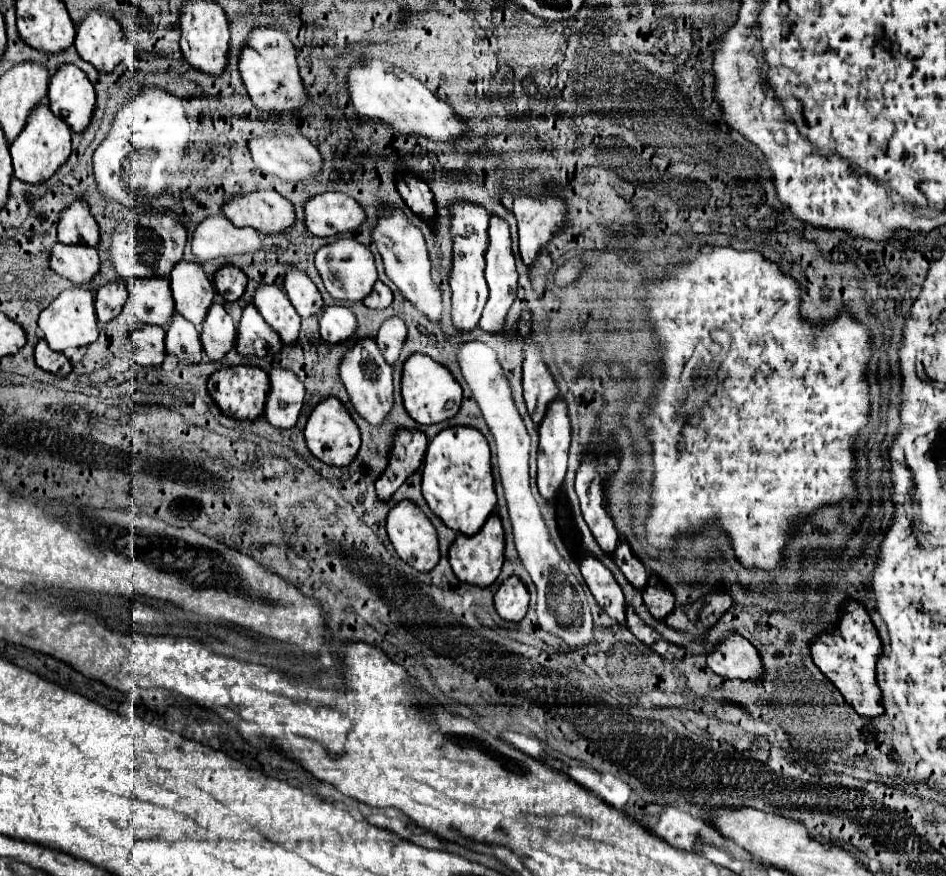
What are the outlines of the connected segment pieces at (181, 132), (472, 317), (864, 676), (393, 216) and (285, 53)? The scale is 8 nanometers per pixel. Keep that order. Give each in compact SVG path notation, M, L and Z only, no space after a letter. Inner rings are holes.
M142 89L120 107L110 127L108 137L100 143L94 153L94 177L98 183L98 191L114 201L124 205L124 185L130 187L130 179L134 171L142 171L152 167L152 173L176 173L188 153L188 135L190 125L186 119L182 99L166 93L164 89ZM148 153L150 159L148 159ZM144 157L148 159L144 163Z
M456 205L452 209L452 235L454 235L454 265L450 275L452 287L452 323L460 333L470 333L482 315L488 299L488 285L484 279L484 253L488 243L488 213L476 205Z
M848 599L842 607L842 613L844 615L838 629L824 633L812 641L812 659L818 669L838 687L838 691L856 709L858 715L874 719L884 715L882 691L880 687L876 687L876 661L882 655L882 643L876 627L868 617L868 611L858 601Z
M380 211L380 223L374 229L372 239L384 259L386 275L396 283L402 295L410 303L414 303L416 309L420 309L426 317L438 321L442 311L442 299L440 299L438 285L430 279L430 259L420 229L414 227L400 211Z
M254 29L250 33L248 45L240 55L240 75L252 103L264 113L296 113L308 101L308 91L298 75L296 49L280 29Z

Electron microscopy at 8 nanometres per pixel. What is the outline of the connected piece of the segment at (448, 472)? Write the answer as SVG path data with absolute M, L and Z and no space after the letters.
M456 427L452 433L454 437L444 437L444 431L438 433L426 449L422 469L422 495L432 513L438 515L448 529L470 537L484 527L496 509L490 447L478 429Z

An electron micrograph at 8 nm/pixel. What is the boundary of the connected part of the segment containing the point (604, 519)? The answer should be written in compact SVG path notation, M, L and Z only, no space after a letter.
M610 453L602 459L594 457L594 455L586 455L582 459L582 465L580 465L580 471L576 475L576 495L578 495L578 501L580 501L580 509L582 509L582 515L584 515L584 521L586 525L590 527L594 539L598 541L598 545L602 547L602 551L606 551L606 555L612 555L620 543L620 537L618 537L618 531L614 529L614 523L606 511L606 495L604 495L604 487L602 487L602 481L612 477L618 469L618 455L616 453Z

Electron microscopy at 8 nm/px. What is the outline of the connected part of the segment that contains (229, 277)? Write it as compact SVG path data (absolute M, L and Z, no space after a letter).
M224 267L224 269L216 271L214 285L216 285L216 291L226 301L238 301L246 291L248 277L238 267Z

